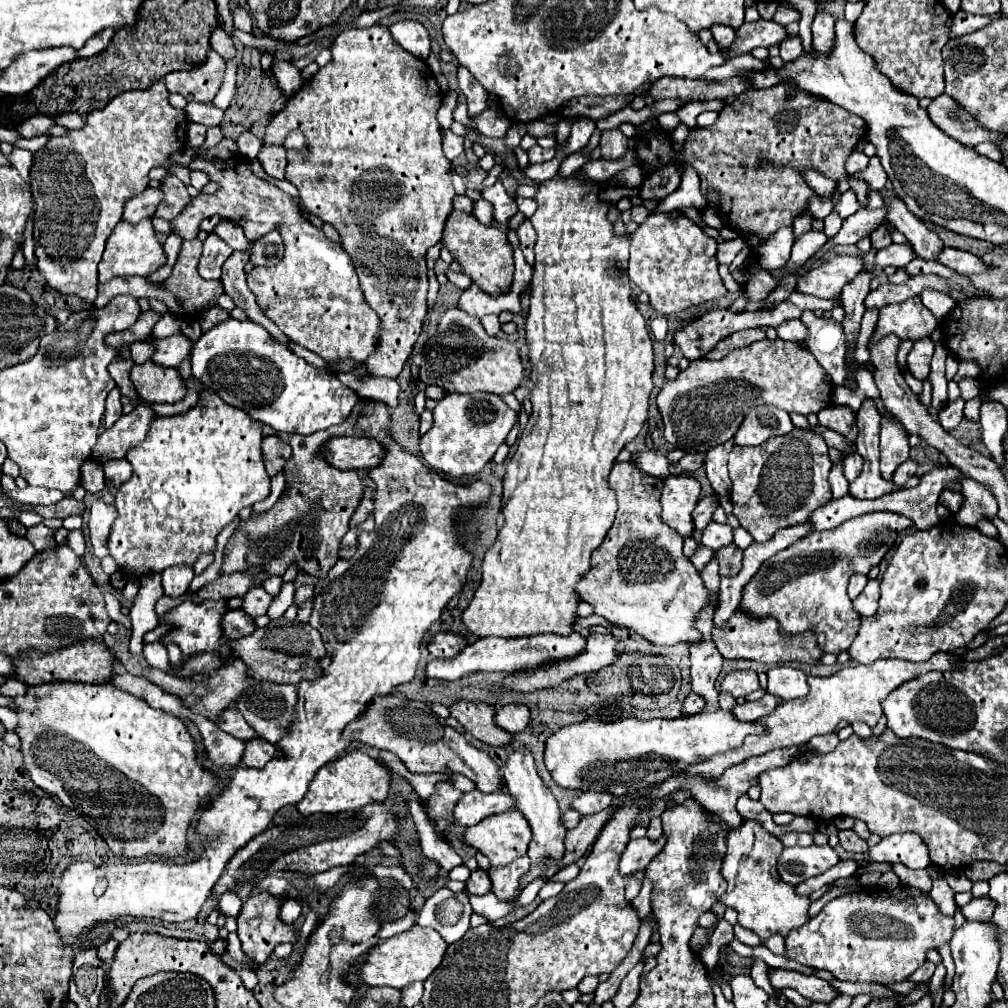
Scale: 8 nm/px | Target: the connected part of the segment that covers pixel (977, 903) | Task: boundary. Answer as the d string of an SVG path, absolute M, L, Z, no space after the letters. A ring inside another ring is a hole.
M974 898L972 902L964 904L964 906L960 908L960 912L964 914L966 920L980 920L980 922L986 922L986 920L992 918L994 908L992 908L992 902L990 902L988 898L978 898L978 900Z

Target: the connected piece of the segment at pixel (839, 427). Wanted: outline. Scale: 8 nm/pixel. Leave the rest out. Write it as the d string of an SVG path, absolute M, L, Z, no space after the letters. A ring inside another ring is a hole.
M828 406L818 414L818 418L826 428L840 432L848 440L856 440L856 414L848 406Z

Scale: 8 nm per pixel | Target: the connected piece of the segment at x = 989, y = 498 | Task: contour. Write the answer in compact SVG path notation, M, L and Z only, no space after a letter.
M960 476L960 486L964 494L964 504L960 512L956 514L956 522L964 526L976 526L984 518L992 518L998 512L996 498L992 496L992 490L970 476Z

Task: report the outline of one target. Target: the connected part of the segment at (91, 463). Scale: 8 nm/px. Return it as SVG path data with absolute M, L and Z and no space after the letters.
M86 460L86 462L82 464L80 486L82 486L86 492L102 492L102 490L104 490L102 464L98 464L96 460Z

